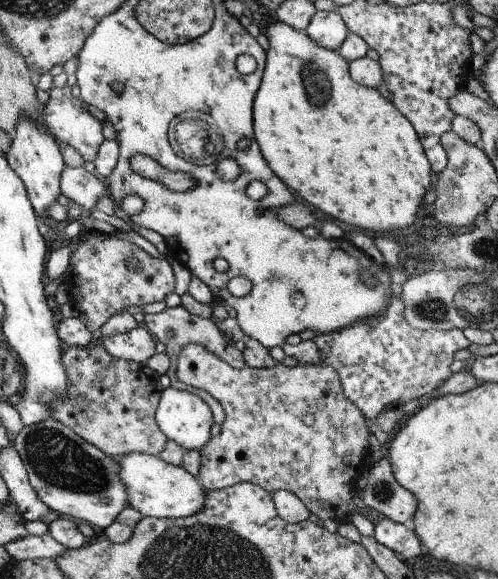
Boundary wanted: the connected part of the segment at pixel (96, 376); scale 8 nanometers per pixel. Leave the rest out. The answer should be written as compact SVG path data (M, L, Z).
M98 341L87 347L66 347L64 365L68 369L69 399L53 405L53 420L72 428L77 436L115 460L143 453L159 456L168 438L156 421L162 395L160 376L145 362L131 362L112 356Z

